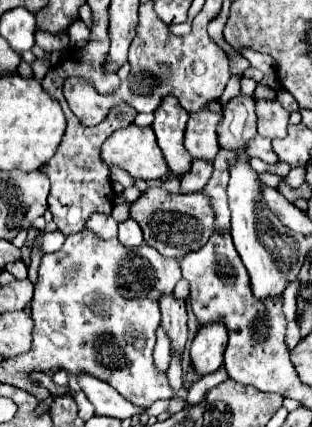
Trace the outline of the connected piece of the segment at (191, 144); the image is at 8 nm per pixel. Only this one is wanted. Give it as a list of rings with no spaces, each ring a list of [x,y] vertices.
[[[210,111],[190,113],[184,147],[194,159],[214,161],[214,157],[218,155],[220,147],[218,147],[218,137],[216,137],[216,125],[220,117],[222,113],[210,113]]]

